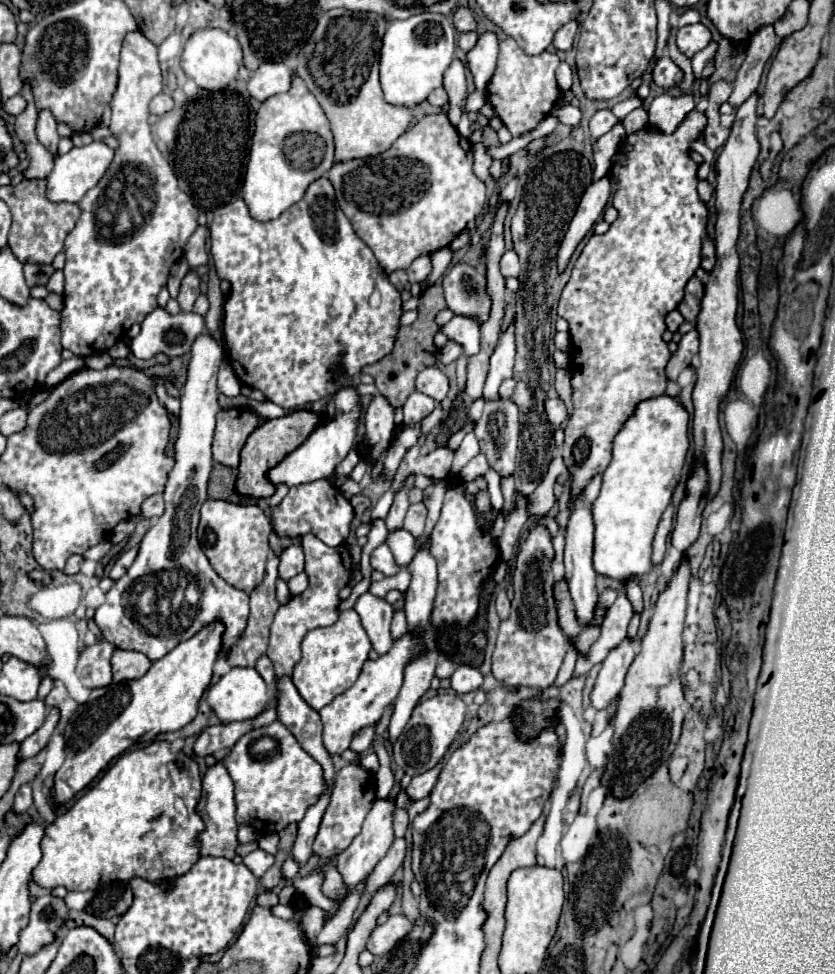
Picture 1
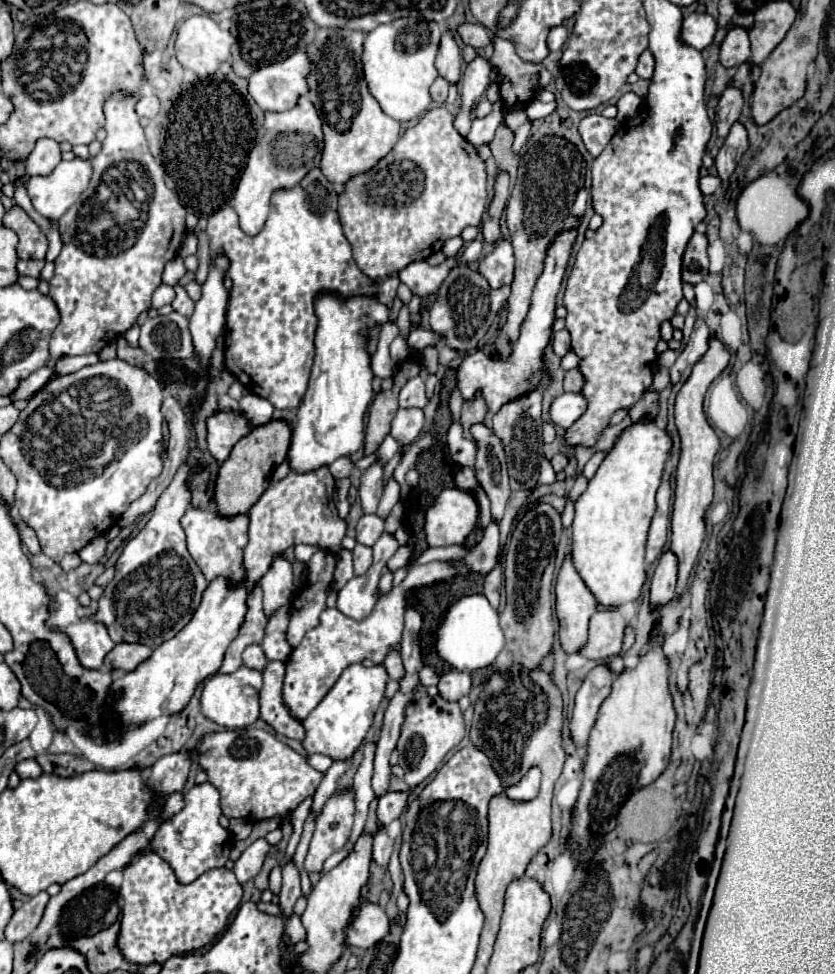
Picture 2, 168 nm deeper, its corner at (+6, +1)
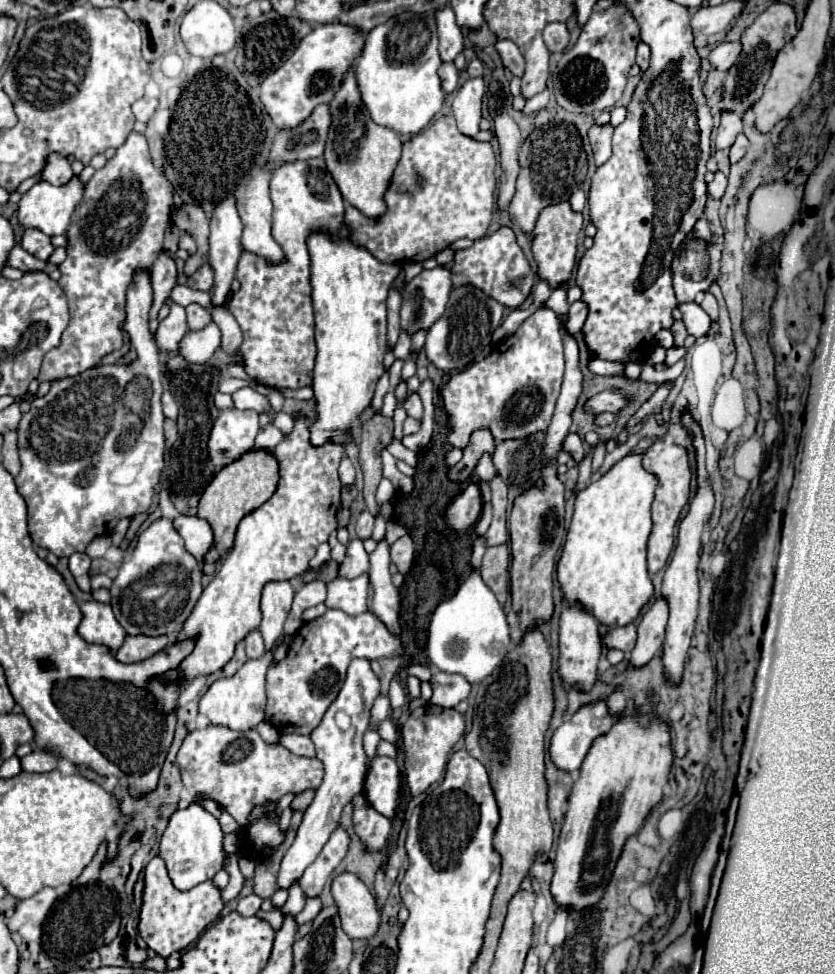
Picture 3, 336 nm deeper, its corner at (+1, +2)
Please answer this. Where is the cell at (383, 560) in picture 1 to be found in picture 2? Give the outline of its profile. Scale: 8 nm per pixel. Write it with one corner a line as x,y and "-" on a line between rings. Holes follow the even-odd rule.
356,543
356,547
352,549
352,561
354,561
354,575
364,575
372,563
372,549

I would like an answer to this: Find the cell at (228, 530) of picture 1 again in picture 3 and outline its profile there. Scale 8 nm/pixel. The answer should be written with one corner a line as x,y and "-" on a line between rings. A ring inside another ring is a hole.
185,514
177,516
173,522
185,540
187,552
193,554
199,564
205,564
205,556
209,554
209,550
215,544
213,530
211,530
209,522
199,518
199,516
185,516

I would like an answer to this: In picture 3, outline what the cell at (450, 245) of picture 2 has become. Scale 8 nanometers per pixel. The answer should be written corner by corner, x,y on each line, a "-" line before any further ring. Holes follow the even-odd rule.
499,228
495,234
475,240
471,248
457,250
451,274
453,274
455,286
463,286
463,284
479,286
485,294
491,294
491,298
495,298
497,302
503,302
503,306
509,306
509,308
517,308
527,298
533,286
531,266
523,250
519,248
511,228

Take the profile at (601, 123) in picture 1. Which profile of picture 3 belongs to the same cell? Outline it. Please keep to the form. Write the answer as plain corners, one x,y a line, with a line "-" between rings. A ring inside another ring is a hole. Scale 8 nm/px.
605,124
605,126
591,126
589,130
589,140
591,140
591,146
593,146
593,154
595,154
595,164
601,166
609,160
611,156
611,136
613,136
613,126
611,124

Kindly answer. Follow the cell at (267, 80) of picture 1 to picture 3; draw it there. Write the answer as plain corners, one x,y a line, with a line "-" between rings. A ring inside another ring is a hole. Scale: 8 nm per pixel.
319,24
317,28
313,28
311,34
307,34
307,38
303,38
303,42
297,46
295,54
273,74
269,74
259,86
261,102
271,120
275,122
275,126
277,128
299,126
299,122
303,122
303,118
307,118
307,114
311,114
311,110
317,104
331,102
335,86
339,86
343,74
347,72
347,66
353,64
361,48
363,38
351,26

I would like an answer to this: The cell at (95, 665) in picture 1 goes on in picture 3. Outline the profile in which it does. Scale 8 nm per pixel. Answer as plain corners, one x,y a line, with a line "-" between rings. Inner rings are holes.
91,600
81,602
79,608
83,612
83,620
79,624
79,636
85,642
109,648
109,652
115,654
121,648
127,632
115,620
111,606

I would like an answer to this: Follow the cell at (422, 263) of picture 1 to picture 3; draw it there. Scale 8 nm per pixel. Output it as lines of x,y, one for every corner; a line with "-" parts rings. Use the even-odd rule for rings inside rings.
443,266
421,270
421,274
403,288
401,328
409,334
415,334
421,328
427,330
443,316
451,288
451,270

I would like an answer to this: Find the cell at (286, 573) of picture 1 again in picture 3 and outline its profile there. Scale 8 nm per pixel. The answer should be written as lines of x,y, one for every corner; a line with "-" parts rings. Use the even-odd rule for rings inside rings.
289,580
267,582
267,586
263,588
263,600
261,600
263,620
261,620
259,632
263,634
267,650
283,634
283,624
285,624
285,618
291,610
293,596
295,596
295,590

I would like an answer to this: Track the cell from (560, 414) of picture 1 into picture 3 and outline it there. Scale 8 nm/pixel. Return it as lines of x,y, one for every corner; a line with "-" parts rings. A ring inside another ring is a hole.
605,390
605,392
599,392
597,396
589,398
583,408
587,412
591,412
593,416
597,414
603,414
603,412
613,412
617,414
621,410
621,406
629,404
629,396
627,394
621,394
621,392
611,392
611,390

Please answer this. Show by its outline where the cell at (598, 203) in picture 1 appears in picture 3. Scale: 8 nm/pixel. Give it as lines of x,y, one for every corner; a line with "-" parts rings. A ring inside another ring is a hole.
541,304
537,312
531,314
497,350
481,362
471,364
467,370
451,376
445,384
441,396
449,414
449,442
463,450
469,442
469,434
485,426
497,442
507,438
525,438
527,434
545,430
559,398
563,372
565,356
559,316

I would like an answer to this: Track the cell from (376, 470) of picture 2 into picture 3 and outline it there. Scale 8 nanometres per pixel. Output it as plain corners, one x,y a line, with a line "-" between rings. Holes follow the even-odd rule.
365,508
359,518
357,518
357,536
363,540
363,538
369,538
371,532
373,532
373,524
375,524
375,516

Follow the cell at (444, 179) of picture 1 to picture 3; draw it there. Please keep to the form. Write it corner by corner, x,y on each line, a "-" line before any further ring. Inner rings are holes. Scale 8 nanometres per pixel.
453,114
435,118
429,124
429,128
425,128
423,132
419,132
417,136
403,144
403,156
383,196
387,206
385,214
381,214
379,218
369,218
351,204
345,206
345,226
349,228
349,242
363,246
385,264
395,264
395,262
423,262
427,258
433,258
459,238
471,240
483,238
487,234
487,226
491,222
491,212
495,206
497,188
495,166
497,160
489,142
477,142
461,134
455,126

